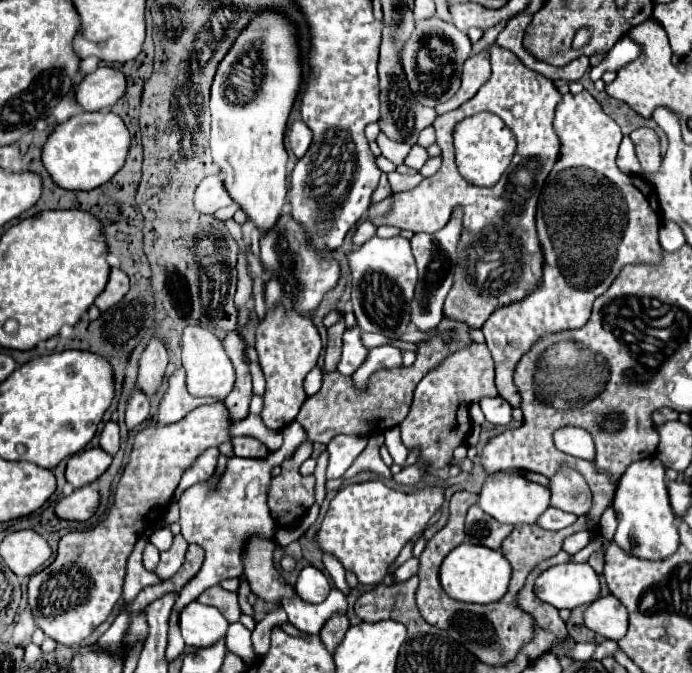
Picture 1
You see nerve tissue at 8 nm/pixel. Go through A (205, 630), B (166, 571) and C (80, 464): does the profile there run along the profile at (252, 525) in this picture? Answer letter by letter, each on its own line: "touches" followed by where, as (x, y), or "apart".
A: touches (177, 621)
B: touches (185, 539)
C: apart

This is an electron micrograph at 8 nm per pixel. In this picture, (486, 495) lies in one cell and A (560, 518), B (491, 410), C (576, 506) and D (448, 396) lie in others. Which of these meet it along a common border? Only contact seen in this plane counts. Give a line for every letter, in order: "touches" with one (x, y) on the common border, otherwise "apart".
A: touches (541, 513)
B: apart
C: touches (549, 496)
D: apart

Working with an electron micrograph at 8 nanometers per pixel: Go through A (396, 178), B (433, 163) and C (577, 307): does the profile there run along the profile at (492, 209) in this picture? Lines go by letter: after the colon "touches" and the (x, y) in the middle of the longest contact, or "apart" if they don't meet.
A: touches (409, 189)
B: touches (438, 168)
C: touches (535, 218)

